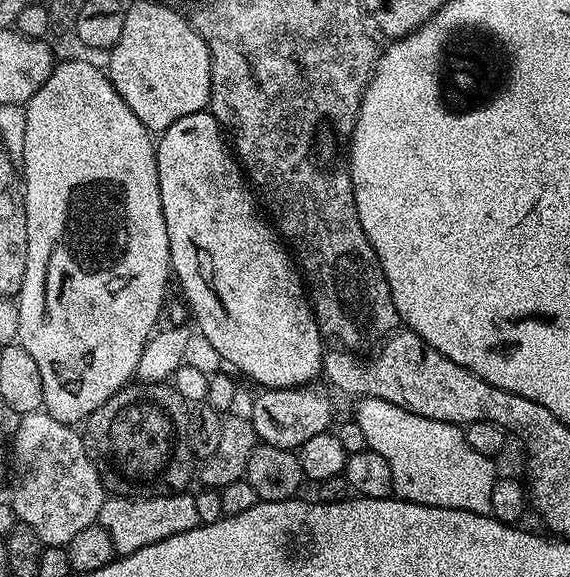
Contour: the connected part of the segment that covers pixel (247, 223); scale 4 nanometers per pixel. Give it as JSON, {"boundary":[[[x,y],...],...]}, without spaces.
{"boundary":[[[210,110],[189,113],[189,117],[173,121],[173,125],[169,125],[158,136],[155,160],[159,166],[165,229],[169,233],[171,269],[174,278],[179,278],[179,283],[183,286],[181,295],[187,300],[193,323],[199,326],[208,345],[225,362],[232,363],[241,374],[260,383],[260,388],[314,384],[315,378],[320,378],[323,369],[325,340],[319,334],[305,284],[284,240],[261,214],[256,196],[219,122],[214,119]]]}

